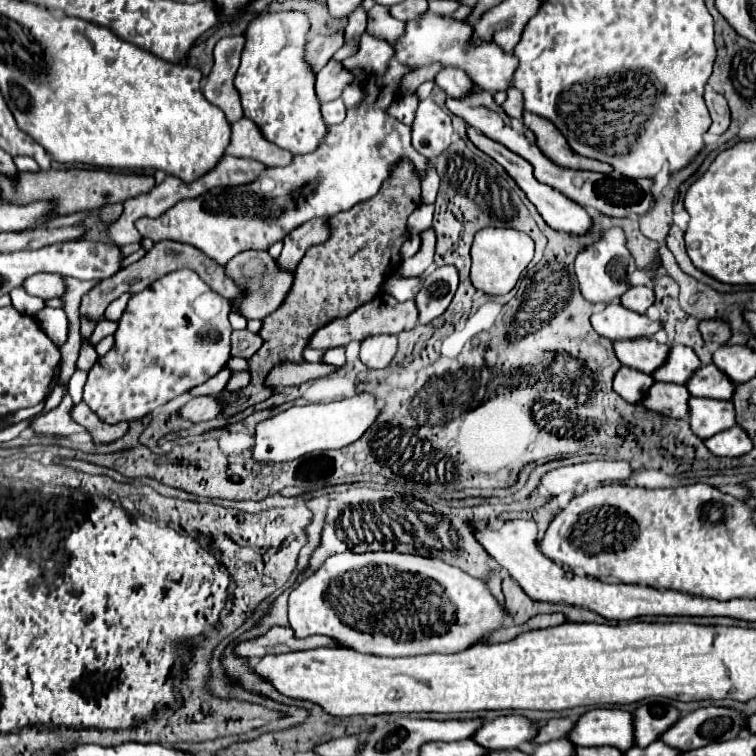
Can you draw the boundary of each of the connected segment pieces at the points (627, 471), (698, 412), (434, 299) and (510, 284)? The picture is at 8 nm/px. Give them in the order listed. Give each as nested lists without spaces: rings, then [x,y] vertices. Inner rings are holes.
[[[591,461],[553,469],[543,477],[541,483],[551,495],[561,495],[575,493],[603,481],[623,481],[629,479],[631,473],[633,469],[627,461]]]
[[[691,397],[689,399],[689,423],[697,437],[709,439],[715,433],[731,429],[737,423],[733,403]]]
[[[443,265],[425,277],[421,291],[415,297],[421,325],[431,323],[435,317],[445,313],[455,295],[457,283],[459,275],[453,265]]]
[[[483,227],[481,231],[477,231],[473,239],[473,247],[471,247],[473,287],[489,295],[509,293],[515,287],[521,271],[533,259],[533,253],[535,253],[535,243],[523,231],[517,231],[511,227]]]

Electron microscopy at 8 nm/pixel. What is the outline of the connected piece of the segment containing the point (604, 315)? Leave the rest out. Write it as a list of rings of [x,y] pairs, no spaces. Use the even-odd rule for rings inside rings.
[[[611,303],[601,313],[593,313],[591,323],[599,335],[611,341],[653,337],[657,331],[661,331],[659,319],[633,313],[625,309],[621,303]]]

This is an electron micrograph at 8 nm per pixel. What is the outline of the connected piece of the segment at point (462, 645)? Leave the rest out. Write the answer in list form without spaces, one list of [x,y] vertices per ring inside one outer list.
[[[385,551],[333,555],[317,573],[301,581],[289,595],[289,625],[297,637],[327,635],[337,641],[347,641],[359,653],[385,657],[463,651],[483,635],[499,629],[503,619],[505,613],[489,593],[485,581],[437,559]]]

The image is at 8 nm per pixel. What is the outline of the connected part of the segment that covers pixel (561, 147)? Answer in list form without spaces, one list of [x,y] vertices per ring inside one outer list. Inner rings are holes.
[[[523,111],[523,123],[525,123],[525,127],[529,127],[535,133],[541,153],[547,159],[551,159],[553,163],[557,163],[559,167],[595,171],[595,173],[611,173],[613,171],[613,167],[609,163],[601,163],[597,159],[589,159],[589,157],[573,153],[571,147],[565,143],[565,137],[557,131],[557,127],[553,123],[549,123],[549,119],[543,119],[529,111]]]

